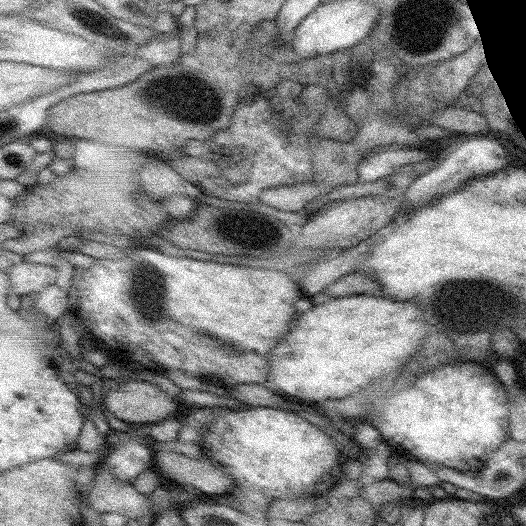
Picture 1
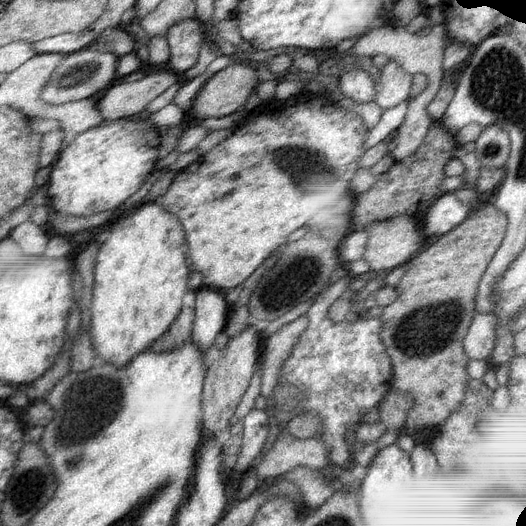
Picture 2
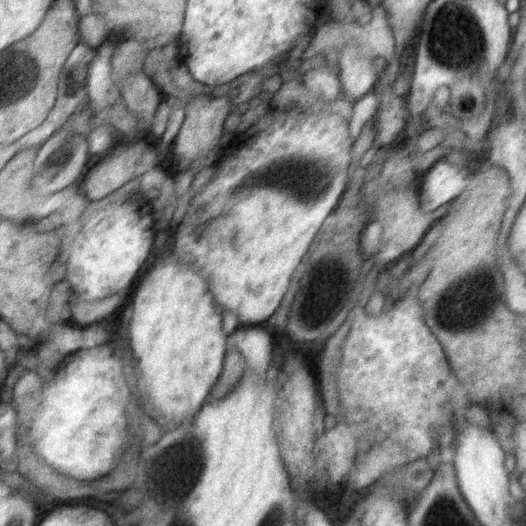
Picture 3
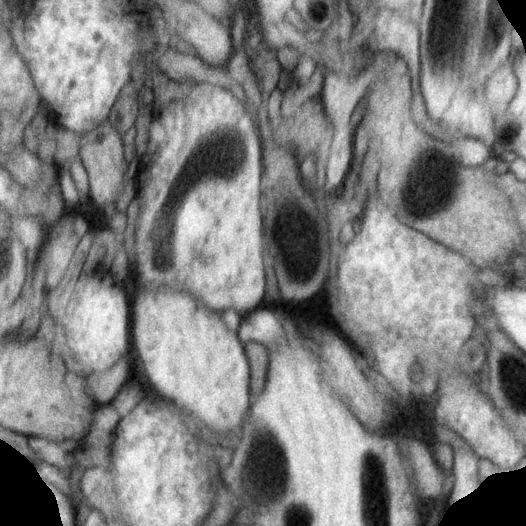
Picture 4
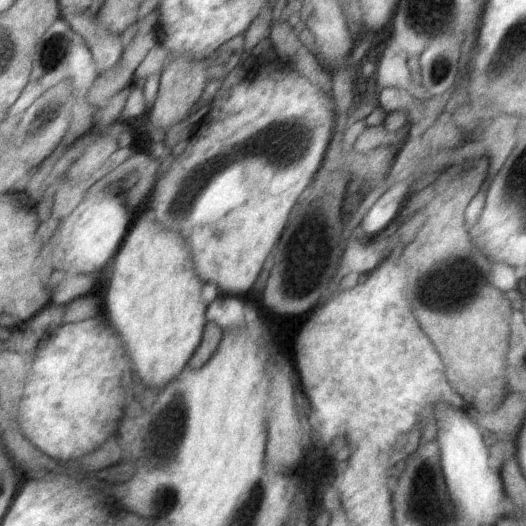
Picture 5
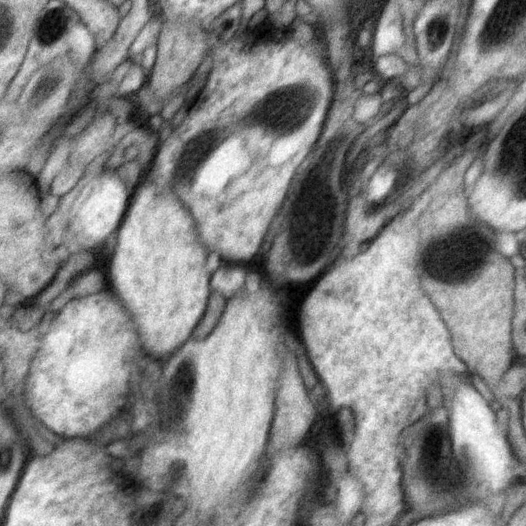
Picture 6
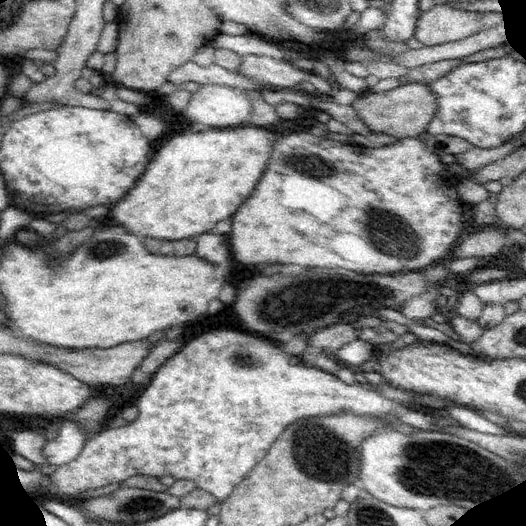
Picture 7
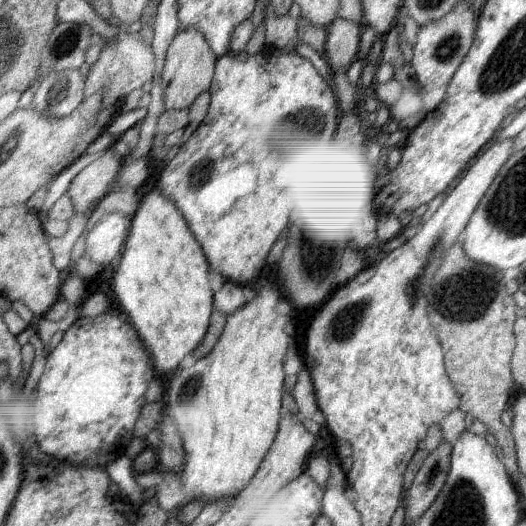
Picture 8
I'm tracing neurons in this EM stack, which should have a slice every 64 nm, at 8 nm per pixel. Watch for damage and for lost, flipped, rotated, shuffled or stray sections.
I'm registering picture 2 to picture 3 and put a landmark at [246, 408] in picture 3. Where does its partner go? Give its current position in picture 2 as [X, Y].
[185, 364]

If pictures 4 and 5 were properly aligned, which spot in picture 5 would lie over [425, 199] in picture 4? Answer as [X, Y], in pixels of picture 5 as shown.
[435, 291]

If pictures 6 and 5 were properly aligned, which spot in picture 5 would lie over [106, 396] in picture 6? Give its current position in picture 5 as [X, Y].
[101, 421]

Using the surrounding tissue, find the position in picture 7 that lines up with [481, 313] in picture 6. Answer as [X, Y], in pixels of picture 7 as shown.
[280, 493]

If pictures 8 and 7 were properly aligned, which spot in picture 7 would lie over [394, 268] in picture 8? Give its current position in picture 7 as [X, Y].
[315, 383]

